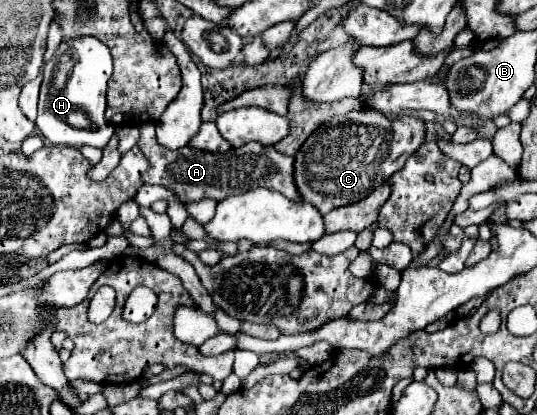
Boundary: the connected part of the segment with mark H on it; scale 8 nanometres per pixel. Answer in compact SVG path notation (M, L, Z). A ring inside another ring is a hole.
M95 36L69 38L57 46L53 58L43 68L39 116L35 122L49 144L73 146L73 148L81 148L89 144L99 150L105 148L105 144L113 134L113 124L109 124L103 116L107 106L105 90L111 72L113 72L113 62L109 48ZM63 54L67 56L65 64L61 64ZM75 122L87 122L87 124L77 126Z

